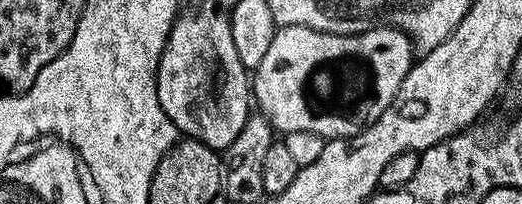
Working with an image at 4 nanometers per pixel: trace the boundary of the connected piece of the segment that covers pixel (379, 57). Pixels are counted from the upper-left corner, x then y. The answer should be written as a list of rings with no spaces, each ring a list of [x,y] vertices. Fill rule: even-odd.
[[[282,26],[271,40],[271,48],[267,48],[263,60],[258,64],[257,69],[252,71],[251,98],[256,109],[264,114],[265,119],[273,125],[274,131],[280,132],[282,135],[291,132],[315,132],[327,140],[353,138],[357,134],[362,134],[372,122],[379,120],[379,116],[383,116],[383,112],[395,100],[395,96],[414,61],[415,47],[409,35],[404,34],[401,30],[394,30],[391,26],[376,26],[374,30],[365,30],[362,34],[328,34],[322,30],[307,28],[306,26]]]

